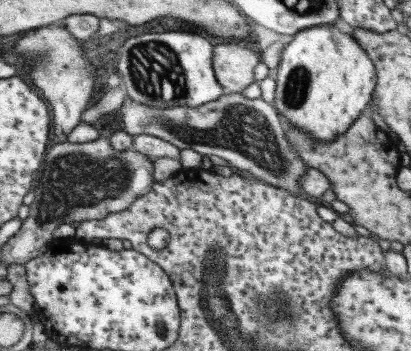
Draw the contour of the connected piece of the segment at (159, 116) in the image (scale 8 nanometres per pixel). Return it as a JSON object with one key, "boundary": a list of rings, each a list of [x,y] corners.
{"boundary":[[[227,93],[218,101],[198,109],[190,109],[189,107],[162,109],[137,104],[129,96],[125,96],[124,104],[116,115],[122,125],[122,130],[132,136],[151,135],[166,140],[177,148],[195,150],[202,156],[218,156],[230,163],[230,167],[236,171],[251,175],[280,189],[288,190],[292,196],[306,196],[306,191],[302,189],[300,180],[306,176],[308,165],[302,157],[298,156],[298,151],[289,142],[284,120],[276,111],[274,102],[268,104],[262,98],[249,100],[241,93]]]}

